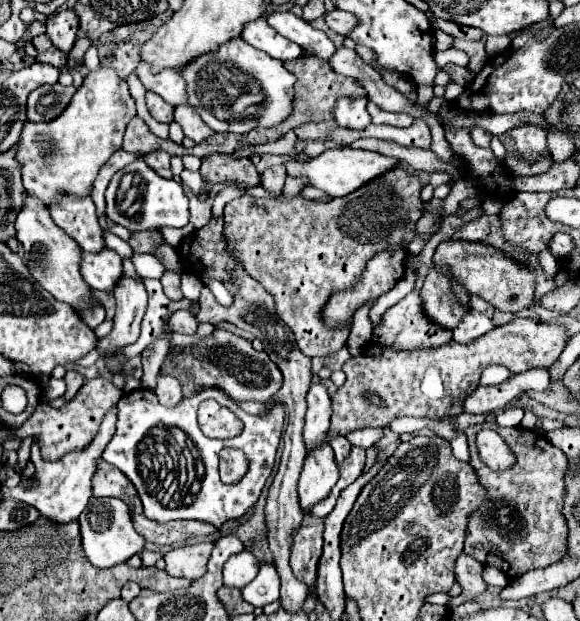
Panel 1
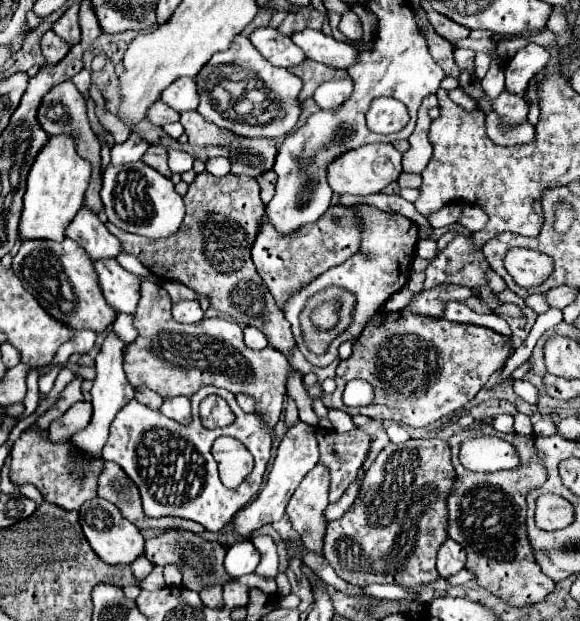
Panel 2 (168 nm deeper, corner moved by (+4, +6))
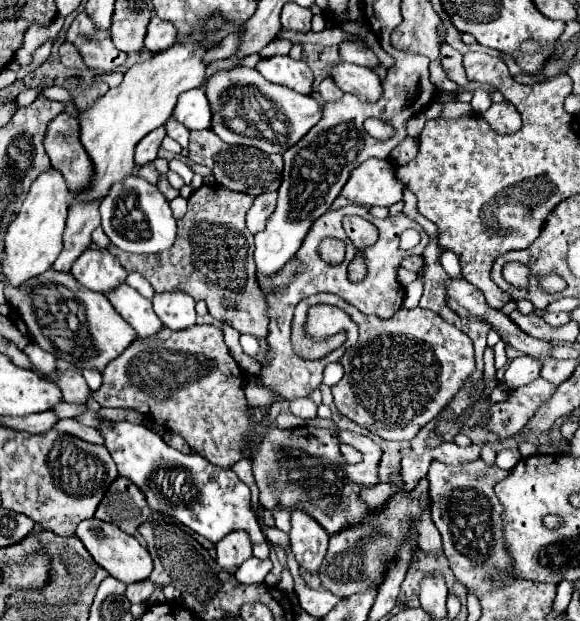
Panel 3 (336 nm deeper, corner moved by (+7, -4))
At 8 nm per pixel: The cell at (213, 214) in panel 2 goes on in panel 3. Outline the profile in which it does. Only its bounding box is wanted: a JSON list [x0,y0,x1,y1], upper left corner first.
[107,184,269,340]

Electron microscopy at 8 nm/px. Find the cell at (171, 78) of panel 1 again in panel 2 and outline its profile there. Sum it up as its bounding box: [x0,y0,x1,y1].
[162,78,200,112]

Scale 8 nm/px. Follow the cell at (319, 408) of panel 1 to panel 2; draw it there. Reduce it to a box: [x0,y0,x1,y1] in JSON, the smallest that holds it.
[232,422,318,538]

